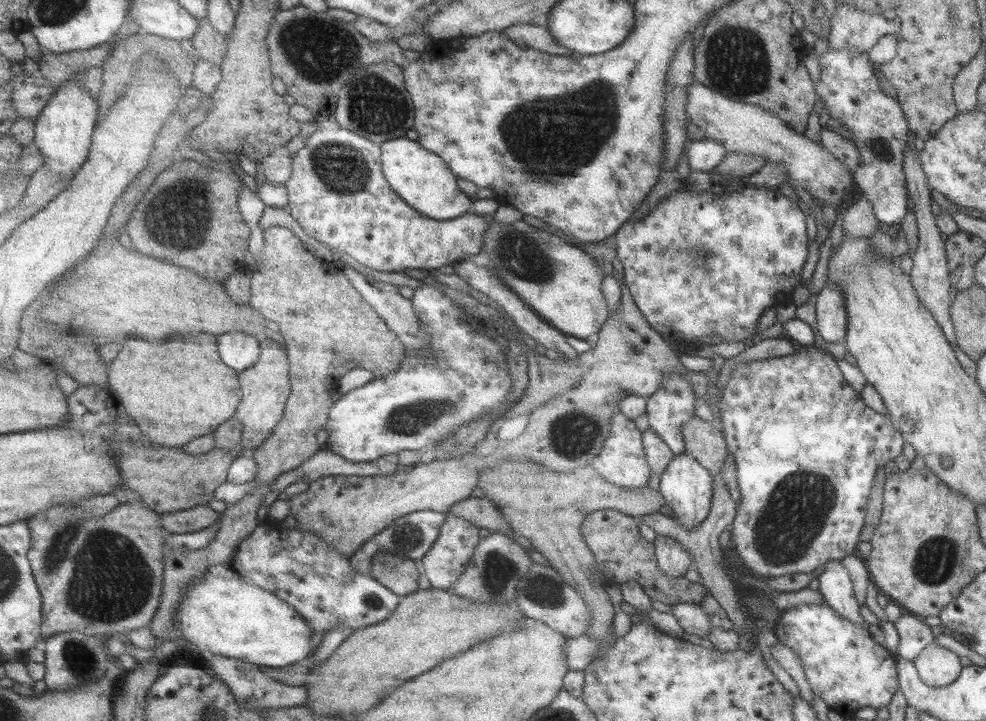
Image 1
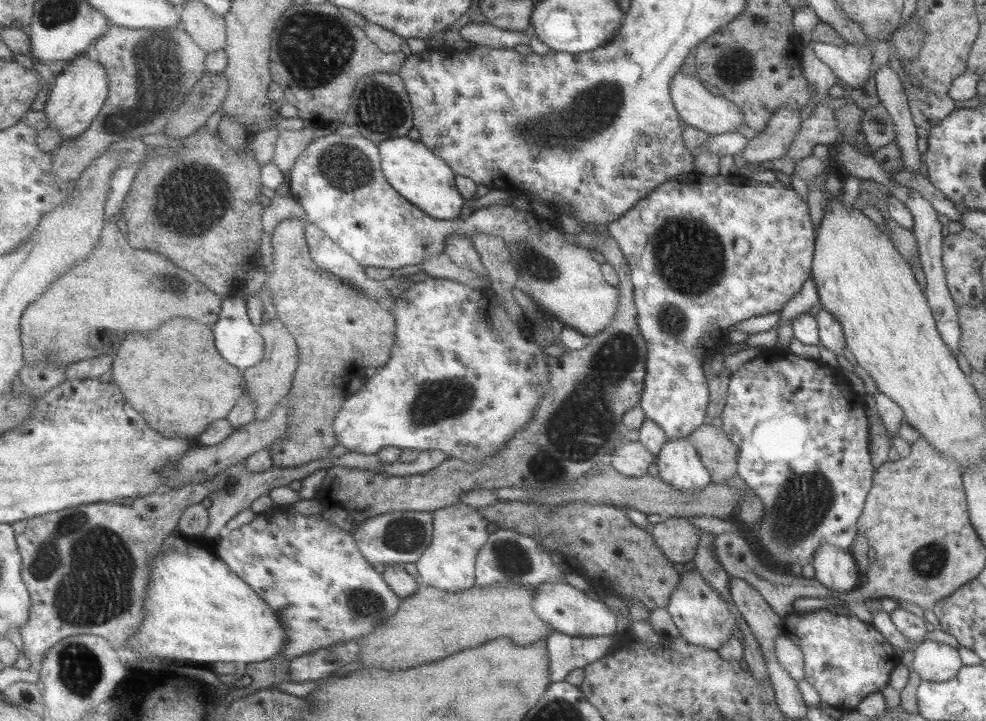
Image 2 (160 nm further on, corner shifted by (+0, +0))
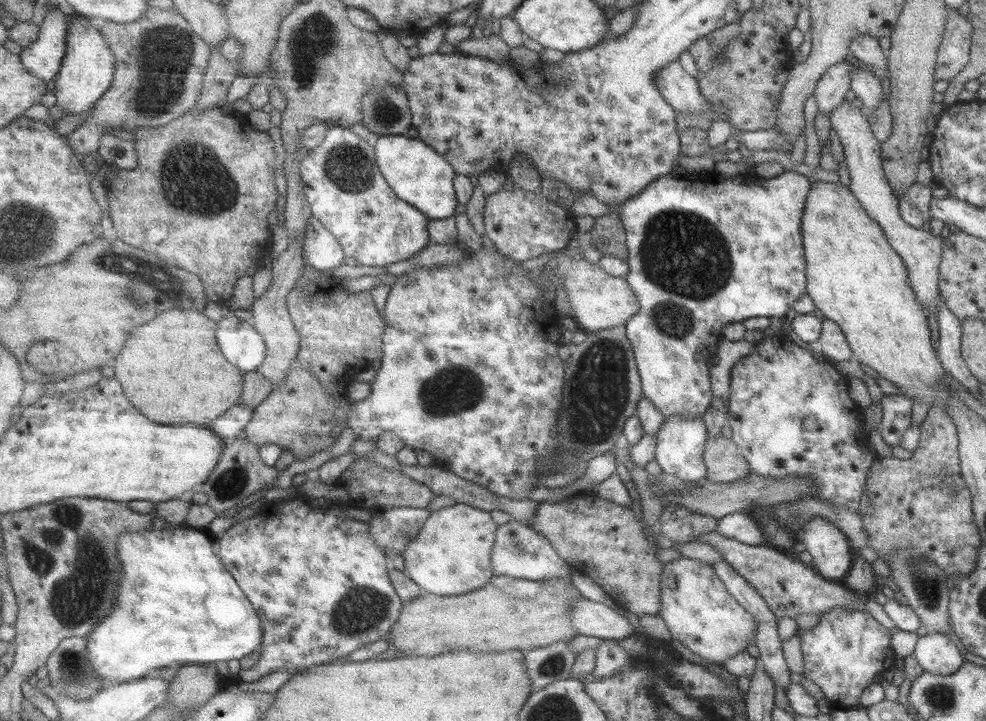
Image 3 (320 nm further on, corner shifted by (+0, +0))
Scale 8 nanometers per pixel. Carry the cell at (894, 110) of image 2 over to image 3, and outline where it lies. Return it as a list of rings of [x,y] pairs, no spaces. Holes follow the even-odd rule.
[[[867,34],[857,35],[849,42],[848,50],[851,56],[871,66],[874,75],[886,86],[889,65],[877,39]]]

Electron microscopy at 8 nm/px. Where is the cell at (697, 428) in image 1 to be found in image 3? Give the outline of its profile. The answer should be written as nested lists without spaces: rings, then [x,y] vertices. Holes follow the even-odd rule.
[[[722,436],[705,441],[702,458],[707,470],[705,480],[713,483],[733,483],[750,473],[734,442]]]

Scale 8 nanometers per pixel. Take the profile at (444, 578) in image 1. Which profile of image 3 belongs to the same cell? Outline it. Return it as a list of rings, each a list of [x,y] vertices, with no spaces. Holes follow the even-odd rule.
[[[457,503],[432,512],[432,516],[421,530],[420,535],[409,543],[402,552],[405,562],[404,573],[409,575],[425,593],[441,597],[457,597],[469,595],[474,591],[487,587],[496,576],[493,564],[493,549],[496,546],[497,532],[500,526],[491,518],[491,512],[481,510],[465,503]]]

